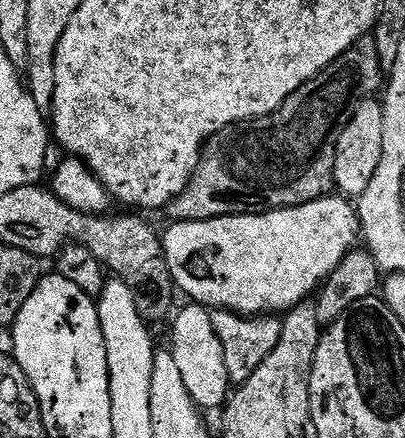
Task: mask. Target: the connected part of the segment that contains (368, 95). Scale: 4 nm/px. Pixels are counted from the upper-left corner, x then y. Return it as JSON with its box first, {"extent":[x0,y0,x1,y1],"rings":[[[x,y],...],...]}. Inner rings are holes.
{"extent":[169,34,383,223],"rings":[[[368,34],[346,55],[336,59],[326,71],[320,71],[314,79],[308,79],[299,90],[291,93],[291,97],[287,97],[279,111],[264,115],[262,119],[234,123],[218,135],[211,136],[201,151],[201,160],[197,162],[191,181],[183,189],[183,193],[179,193],[179,197],[169,202],[169,219],[179,223],[207,221],[224,215],[262,215],[264,211],[298,207],[326,198],[335,187],[335,153],[339,137],[349,123],[349,116],[355,113],[358,101],[374,98],[382,87],[383,72],[379,49],[372,34]]]}

